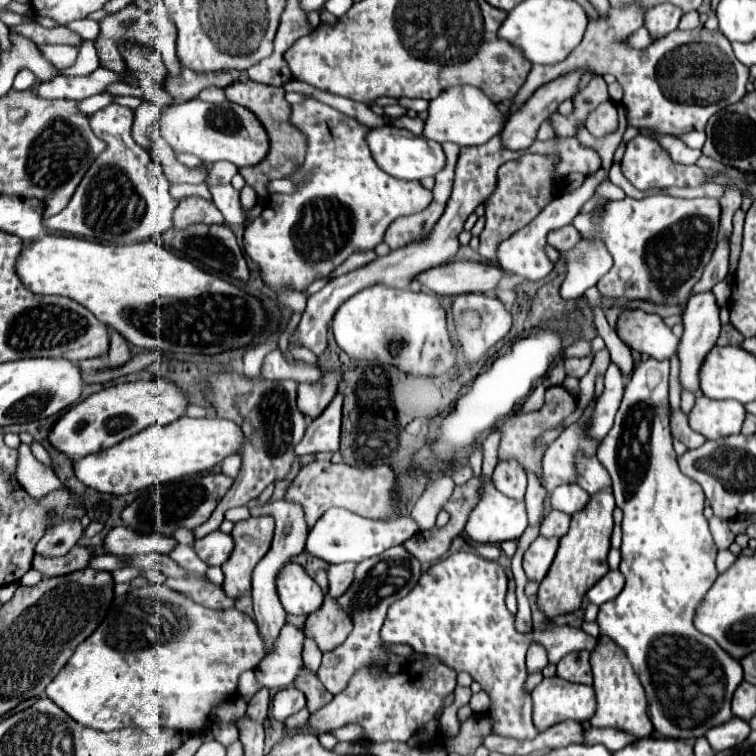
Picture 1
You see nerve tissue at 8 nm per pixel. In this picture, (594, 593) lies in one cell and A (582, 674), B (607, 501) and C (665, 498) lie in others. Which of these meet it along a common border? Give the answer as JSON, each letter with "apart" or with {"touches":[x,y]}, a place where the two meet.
{"A":"apart","B":{"touches":[595,582]},"C":{"touches":[619,592]}}

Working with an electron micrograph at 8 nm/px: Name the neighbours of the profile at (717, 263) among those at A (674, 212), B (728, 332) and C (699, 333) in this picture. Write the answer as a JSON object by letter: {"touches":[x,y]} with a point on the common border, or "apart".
{"A":{"touches":[705,264]},"B":"apart","C":{"touches":[701,292]}}

